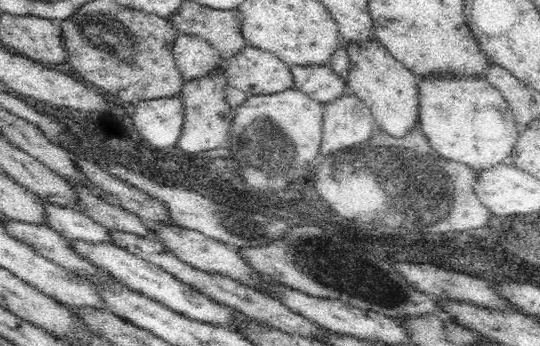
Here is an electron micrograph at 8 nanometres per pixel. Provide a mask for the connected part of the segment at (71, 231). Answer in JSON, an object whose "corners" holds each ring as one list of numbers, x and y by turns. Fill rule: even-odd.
{"corners":[[43,203,47,214,47,225,58,231,65,239,83,241,91,245,113,243,111,230,99,225,94,219,70,207,57,207]]}

